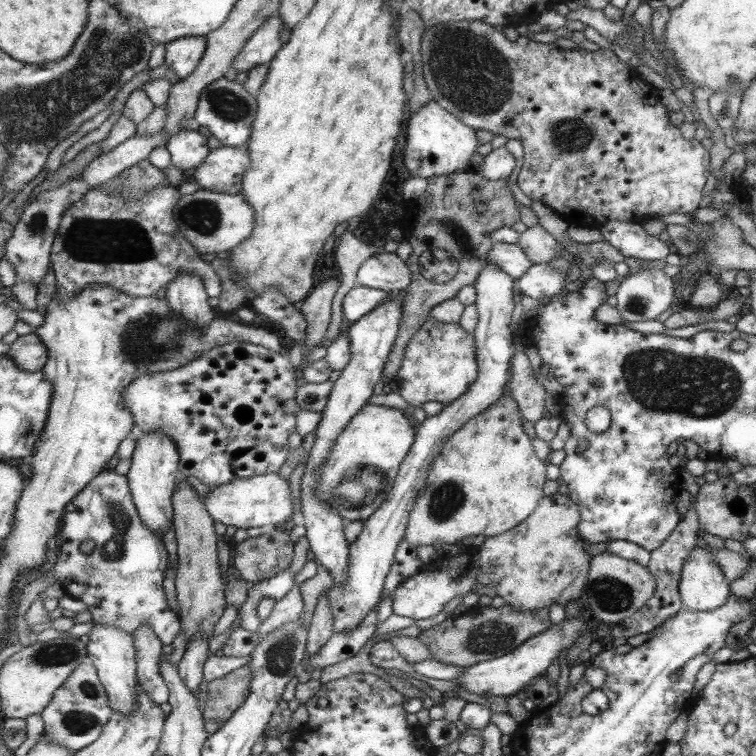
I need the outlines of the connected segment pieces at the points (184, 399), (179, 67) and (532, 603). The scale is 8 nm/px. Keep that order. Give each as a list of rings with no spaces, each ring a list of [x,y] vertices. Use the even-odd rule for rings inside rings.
[[[231,341],[224,345],[217,345],[215,348],[209,349],[201,353],[201,356],[188,362],[188,365],[181,366],[175,370],[161,372],[157,374],[145,374],[137,377],[137,380],[131,381],[124,390],[125,406],[132,412],[133,418],[137,418],[137,426],[142,433],[163,433],[169,437],[177,447],[177,454],[180,455],[179,475],[182,478],[187,476],[195,476],[203,484],[209,487],[217,487],[229,481],[255,477],[257,475],[271,474],[279,470],[279,466],[287,460],[287,448],[285,448],[285,440],[289,436],[289,432],[295,432],[295,415],[300,411],[300,407],[295,406],[295,370],[293,366],[287,362],[287,358],[281,356],[281,352],[266,349],[253,343],[244,343],[243,341]]]
[[[203,36],[181,37],[165,43],[164,48],[165,64],[171,66],[177,80],[181,80],[188,77],[200,64],[207,42]]]
[[[557,492],[543,496],[531,516],[516,528],[492,537],[485,537],[484,541],[466,556],[456,554],[448,561],[443,561],[439,570],[437,568],[421,570],[401,582],[390,595],[392,614],[412,618],[414,621],[431,618],[439,614],[453,597],[464,597],[468,593],[475,593],[482,585],[493,587],[495,595],[503,599],[504,605],[515,608],[518,612],[538,612],[549,609],[553,604],[563,607],[568,601],[573,601],[581,595],[592,558],[591,554],[587,553],[589,542],[581,538],[578,530],[580,520],[580,510],[567,494],[562,495]]]

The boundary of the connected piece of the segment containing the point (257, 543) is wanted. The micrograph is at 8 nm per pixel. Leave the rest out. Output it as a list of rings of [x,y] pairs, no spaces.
[[[282,528],[264,530],[261,532],[261,535],[247,537],[247,539],[232,547],[232,569],[238,573],[239,578],[248,581],[250,584],[268,580],[275,577],[277,573],[281,573],[292,566],[293,548],[294,543],[289,539],[286,530]]]

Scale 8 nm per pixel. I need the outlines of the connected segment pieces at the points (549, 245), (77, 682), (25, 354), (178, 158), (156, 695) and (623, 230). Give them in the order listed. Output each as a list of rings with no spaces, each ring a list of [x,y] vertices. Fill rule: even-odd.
[[[531,226],[518,234],[517,246],[521,246],[533,264],[546,263],[553,256],[563,251],[563,246],[558,244],[541,226]]]
[[[88,661],[81,662],[39,715],[44,722],[45,736],[57,742],[57,746],[65,746],[73,753],[91,745],[100,736],[104,725],[111,720],[113,711],[111,706],[107,706],[107,698],[96,667]]]
[[[35,334],[18,336],[4,355],[21,371],[28,372],[42,371],[47,361],[47,350]]]
[[[180,130],[171,136],[164,145],[171,157],[170,166],[186,174],[194,170],[208,156],[206,140],[207,138],[193,130]]]
[[[143,626],[132,633],[135,644],[136,679],[139,686],[153,694],[153,703],[162,705],[168,702],[168,690],[160,675],[160,656],[163,644]]]
[[[613,220],[598,228],[607,241],[624,257],[635,257],[644,261],[661,261],[672,251],[670,244],[659,237],[649,236],[641,224]]]

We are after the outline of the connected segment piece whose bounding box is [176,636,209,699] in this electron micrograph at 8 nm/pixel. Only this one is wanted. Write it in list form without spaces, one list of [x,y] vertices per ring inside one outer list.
[[[199,636],[187,640],[182,657],[176,664],[180,678],[184,681],[185,686],[192,691],[192,696],[197,699],[199,698],[197,686],[202,679],[201,669],[207,657],[208,640]]]

